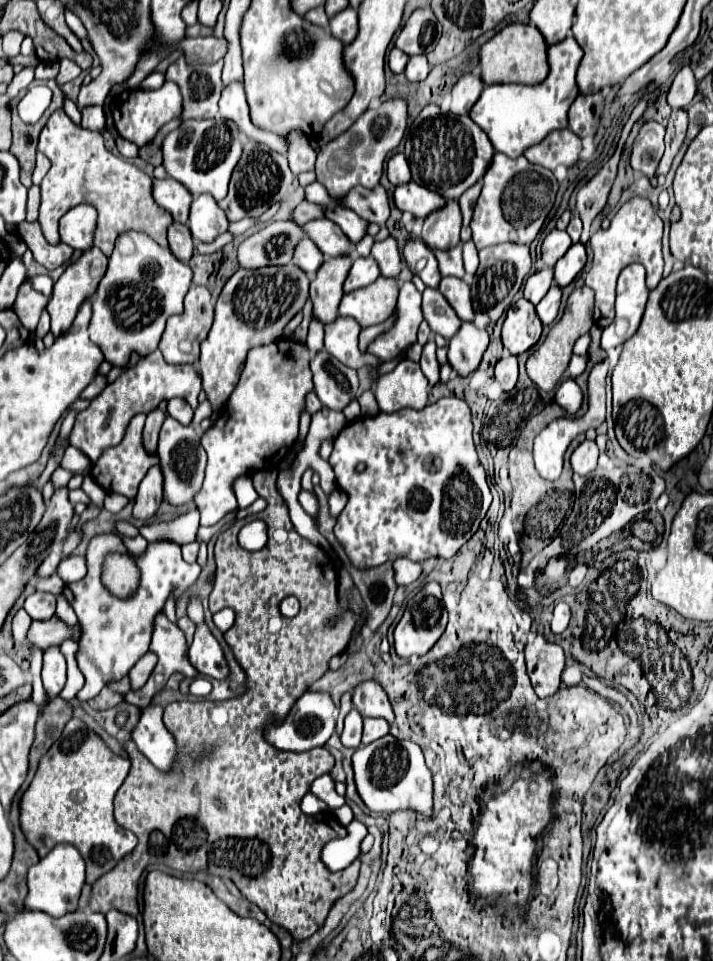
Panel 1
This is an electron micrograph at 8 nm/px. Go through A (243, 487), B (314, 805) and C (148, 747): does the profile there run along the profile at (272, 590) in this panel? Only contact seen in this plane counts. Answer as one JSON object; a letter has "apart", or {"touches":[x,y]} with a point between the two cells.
{"A":{"touches":[256,491]},"B":{"touches":[306,813]},"C":{"touches":[175,743]}}

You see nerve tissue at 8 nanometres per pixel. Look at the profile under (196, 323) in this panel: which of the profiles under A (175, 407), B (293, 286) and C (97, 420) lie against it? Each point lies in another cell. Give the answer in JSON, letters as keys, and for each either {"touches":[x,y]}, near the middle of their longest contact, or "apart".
{"A":"apart","B":{"touches":[208,332]},"C":{"touches":[172,363]}}

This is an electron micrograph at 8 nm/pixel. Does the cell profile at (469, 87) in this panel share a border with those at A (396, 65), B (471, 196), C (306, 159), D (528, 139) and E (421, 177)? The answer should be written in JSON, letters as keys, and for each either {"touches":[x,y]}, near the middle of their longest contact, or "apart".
{"A":"apart","B":"apart","C":"apart","D":{"touches":[477,100]},"E":{"touches":[457,114]}}

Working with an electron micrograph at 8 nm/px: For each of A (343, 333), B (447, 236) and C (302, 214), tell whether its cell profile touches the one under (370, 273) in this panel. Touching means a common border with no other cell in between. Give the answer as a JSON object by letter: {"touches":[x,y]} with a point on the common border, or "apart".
{"A":"apart","B":"apart","C":"apart"}

